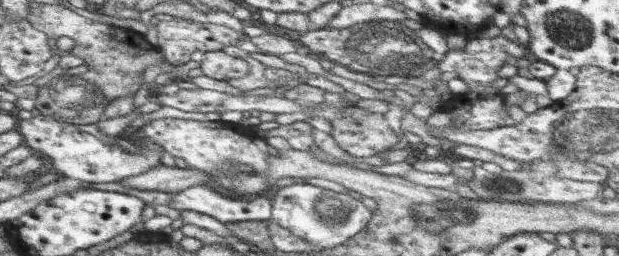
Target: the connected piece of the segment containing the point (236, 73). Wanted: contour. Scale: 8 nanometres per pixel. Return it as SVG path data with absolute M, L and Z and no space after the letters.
M222 50L206 52L199 67L206 77L216 79L216 81L244 77L249 68L246 62L242 61L242 58L227 55Z

